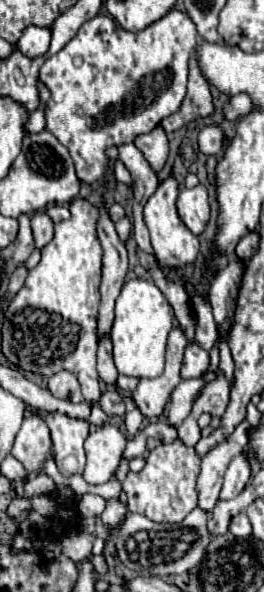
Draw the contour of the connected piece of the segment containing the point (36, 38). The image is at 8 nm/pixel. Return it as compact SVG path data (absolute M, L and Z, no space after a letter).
M30 26L18 40L18 50L28 58L38 58L38 56L46 54L48 46L50 46L50 30L48 28Z

